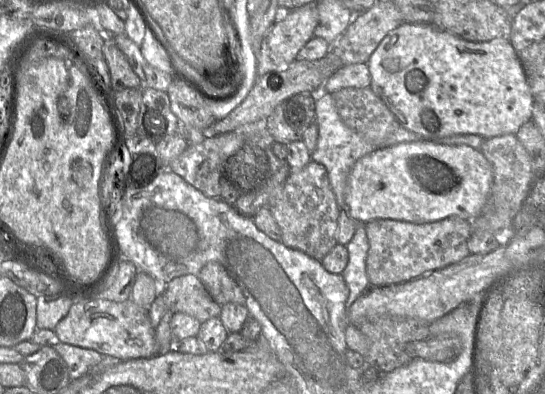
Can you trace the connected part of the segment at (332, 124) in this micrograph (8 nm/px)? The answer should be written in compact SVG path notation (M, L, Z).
M312 92L315 100L315 120L318 126L318 138L315 150L311 153L311 160L323 165L327 171L332 191L340 210L348 212L345 202L345 190L348 178L355 163L363 156L383 147L392 146L403 142L417 142L430 140L434 143L445 145L467 145L480 150L484 138L475 134L458 134L442 138L430 139L427 136L413 132L400 123L397 123L395 131L386 133L385 136L377 136L375 140L367 140L349 129L340 119L332 95L326 92Z

